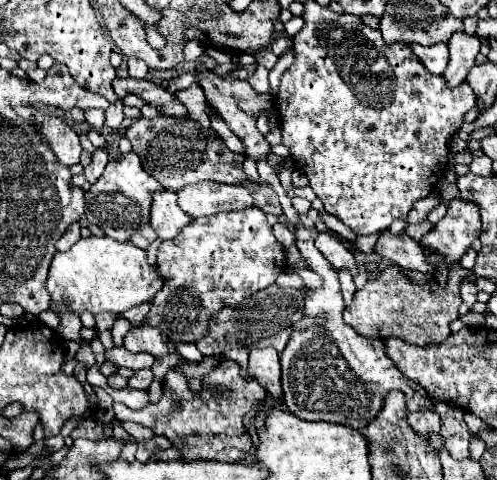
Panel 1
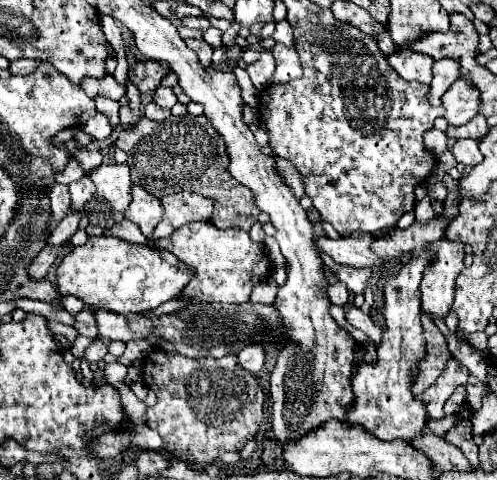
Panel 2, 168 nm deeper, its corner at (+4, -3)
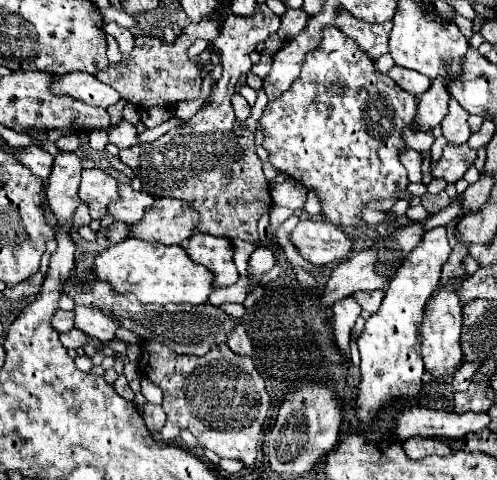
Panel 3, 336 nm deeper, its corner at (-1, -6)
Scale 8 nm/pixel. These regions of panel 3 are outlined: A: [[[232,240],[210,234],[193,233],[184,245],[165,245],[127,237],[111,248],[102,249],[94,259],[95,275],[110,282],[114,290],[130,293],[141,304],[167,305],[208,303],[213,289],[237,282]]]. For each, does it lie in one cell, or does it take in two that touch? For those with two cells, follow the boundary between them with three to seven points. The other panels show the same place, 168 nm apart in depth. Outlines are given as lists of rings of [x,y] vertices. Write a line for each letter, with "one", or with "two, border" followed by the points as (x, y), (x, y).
A: two, border (184, 245), (184, 249), (194, 260), (204, 264), (213, 273), (214, 288)

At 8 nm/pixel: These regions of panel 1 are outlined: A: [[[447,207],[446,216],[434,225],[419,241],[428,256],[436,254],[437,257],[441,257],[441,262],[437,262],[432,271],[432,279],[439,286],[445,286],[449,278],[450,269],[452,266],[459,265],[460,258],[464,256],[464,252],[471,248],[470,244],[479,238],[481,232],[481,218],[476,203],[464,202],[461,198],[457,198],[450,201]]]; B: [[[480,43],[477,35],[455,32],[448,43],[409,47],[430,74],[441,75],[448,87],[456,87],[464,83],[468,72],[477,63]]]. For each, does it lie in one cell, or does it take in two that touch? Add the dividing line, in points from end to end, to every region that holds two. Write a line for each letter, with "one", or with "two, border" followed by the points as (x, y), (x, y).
A: one
B: two, border (447, 43), (447, 65), (440, 74)

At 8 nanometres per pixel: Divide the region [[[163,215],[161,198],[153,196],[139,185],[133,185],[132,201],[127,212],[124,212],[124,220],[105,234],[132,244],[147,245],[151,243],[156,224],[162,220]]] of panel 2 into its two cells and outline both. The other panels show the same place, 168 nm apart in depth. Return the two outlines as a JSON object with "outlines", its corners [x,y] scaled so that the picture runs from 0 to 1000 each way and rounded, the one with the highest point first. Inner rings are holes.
{"outlines":[[[[268,385],[266,419],[260,423],[256,442],[249,442],[249,450],[282,475],[300,506],[312,485],[314,467],[326,458],[328,448],[330,431],[324,413],[308,408],[280,385]]],[[[252,456],[241,460],[239,467],[229,469],[225,479],[211,483],[215,492],[229,492],[241,500],[264,504],[266,508],[296,510],[300,508],[294,492],[286,488],[282,475],[266,460]]]]}

